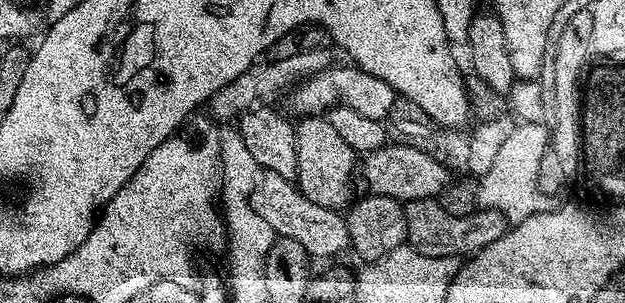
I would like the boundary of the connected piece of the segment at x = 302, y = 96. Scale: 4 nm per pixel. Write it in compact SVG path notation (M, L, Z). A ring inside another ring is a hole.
M333 66L301 81L289 93L289 96L291 95L290 108L295 112L295 117L326 114L330 109L337 108L340 104L346 104L352 110L356 110L368 118L385 121L389 117L396 99L394 88L388 86L388 82L384 82L384 78L376 78L376 74L368 74L357 66L349 67Z

